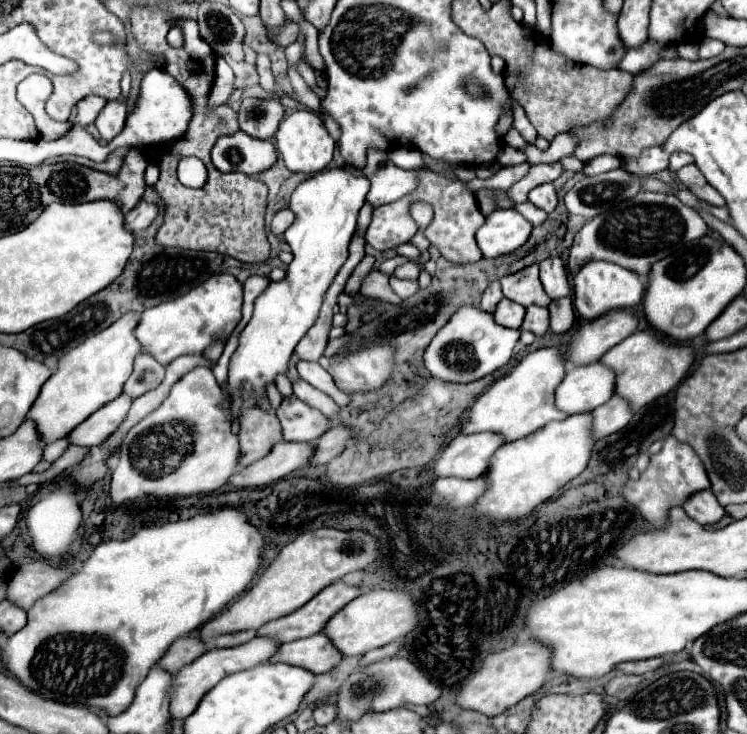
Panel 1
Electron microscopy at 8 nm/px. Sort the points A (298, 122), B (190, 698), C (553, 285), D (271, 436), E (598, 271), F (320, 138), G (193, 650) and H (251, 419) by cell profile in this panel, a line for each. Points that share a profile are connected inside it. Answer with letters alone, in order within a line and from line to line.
A F
B
C
D H
E
G

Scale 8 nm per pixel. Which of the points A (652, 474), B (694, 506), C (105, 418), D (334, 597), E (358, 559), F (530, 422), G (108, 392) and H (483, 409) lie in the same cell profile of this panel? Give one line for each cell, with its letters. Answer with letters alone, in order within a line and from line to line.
A
B
C
D
E
F H
G

